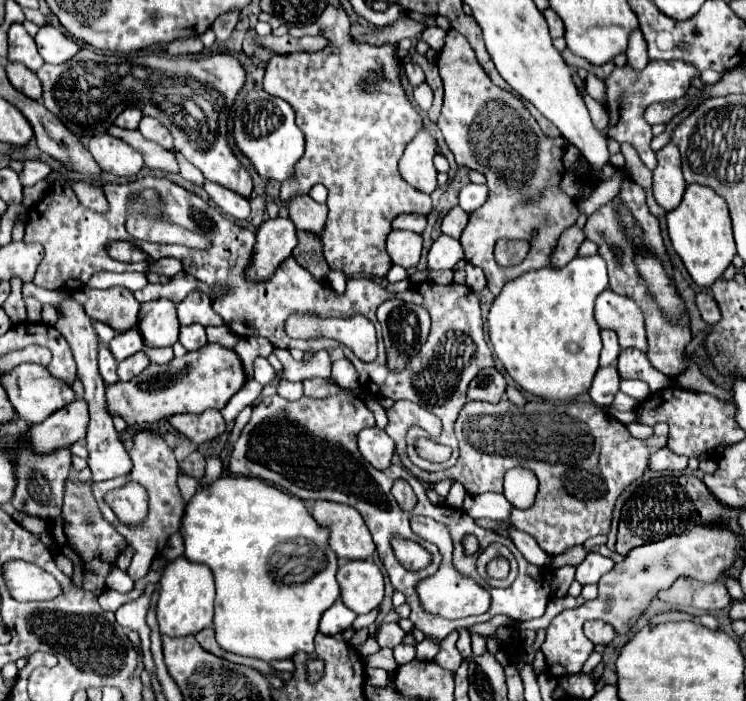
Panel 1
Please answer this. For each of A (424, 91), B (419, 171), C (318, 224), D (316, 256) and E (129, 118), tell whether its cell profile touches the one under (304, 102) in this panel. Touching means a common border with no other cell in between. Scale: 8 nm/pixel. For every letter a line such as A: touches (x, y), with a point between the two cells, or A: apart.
A: touches (416, 107)
B: touches (400, 172)
C: touches (325, 219)
D: touches (322, 253)
E: apart

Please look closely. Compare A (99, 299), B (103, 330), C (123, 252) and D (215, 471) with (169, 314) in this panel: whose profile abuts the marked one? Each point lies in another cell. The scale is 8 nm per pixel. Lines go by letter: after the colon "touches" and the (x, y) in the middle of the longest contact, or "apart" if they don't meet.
A: touches (138, 314)
B: apart
C: apart
D: apart

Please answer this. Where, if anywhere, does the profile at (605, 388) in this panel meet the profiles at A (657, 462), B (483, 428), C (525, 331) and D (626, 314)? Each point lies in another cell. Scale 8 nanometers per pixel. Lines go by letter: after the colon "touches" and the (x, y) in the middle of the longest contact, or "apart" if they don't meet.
A: apart
B: touches (596, 404)
C: touches (591, 381)
D: apart

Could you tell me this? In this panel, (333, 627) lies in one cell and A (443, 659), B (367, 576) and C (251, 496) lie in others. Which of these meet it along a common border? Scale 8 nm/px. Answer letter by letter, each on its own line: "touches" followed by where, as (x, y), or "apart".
A: apart
B: touches (348, 607)
C: touches (323, 613)

